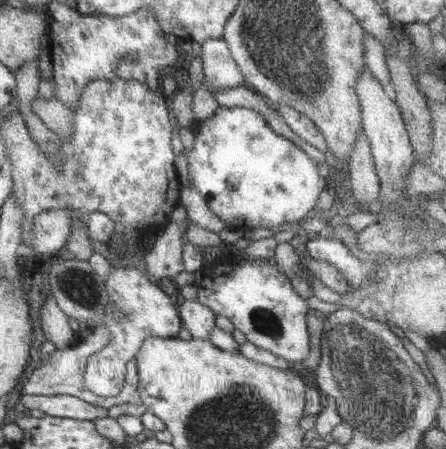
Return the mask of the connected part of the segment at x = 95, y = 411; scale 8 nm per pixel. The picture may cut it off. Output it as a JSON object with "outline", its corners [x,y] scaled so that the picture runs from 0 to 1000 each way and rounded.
{"outline":[[[54,878],[45,886],[45,895],[56,904],[61,918],[92,913],[103,924],[130,931],[209,938],[242,927],[242,911],[211,904],[191,891],[152,880]]]}

